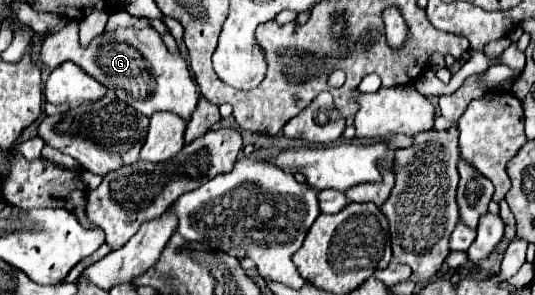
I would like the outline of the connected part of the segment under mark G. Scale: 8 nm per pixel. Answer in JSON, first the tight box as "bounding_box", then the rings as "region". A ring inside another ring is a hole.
{"bounding_box":[42,20,198,120],"region":[[[72,20],[60,32],[44,38],[42,60],[50,70],[68,60],[78,64],[86,74],[94,76],[94,80],[114,90],[118,100],[130,104],[144,116],[168,110],[182,116],[184,120],[190,120],[198,104],[198,86],[188,70],[186,60],[180,56],[180,52],[170,52],[164,46],[160,34],[152,28],[116,28],[112,32],[104,30],[88,44],[88,48],[82,48],[78,40],[78,22]]]}

